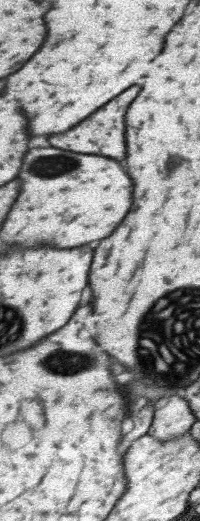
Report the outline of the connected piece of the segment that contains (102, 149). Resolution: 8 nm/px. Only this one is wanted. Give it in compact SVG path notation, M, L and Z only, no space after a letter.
M129 86L129 90L121 92L117 98L109 100L101 110L95 110L89 118L81 120L77 126L73 126L67 134L53 134L47 142L53 148L61 148L61 150L69 150L69 152L77 152L77 154L97 154L97 156L105 156L111 158L115 162L125 158L125 142L123 142L123 114L129 106L129 102L135 98L139 86Z

